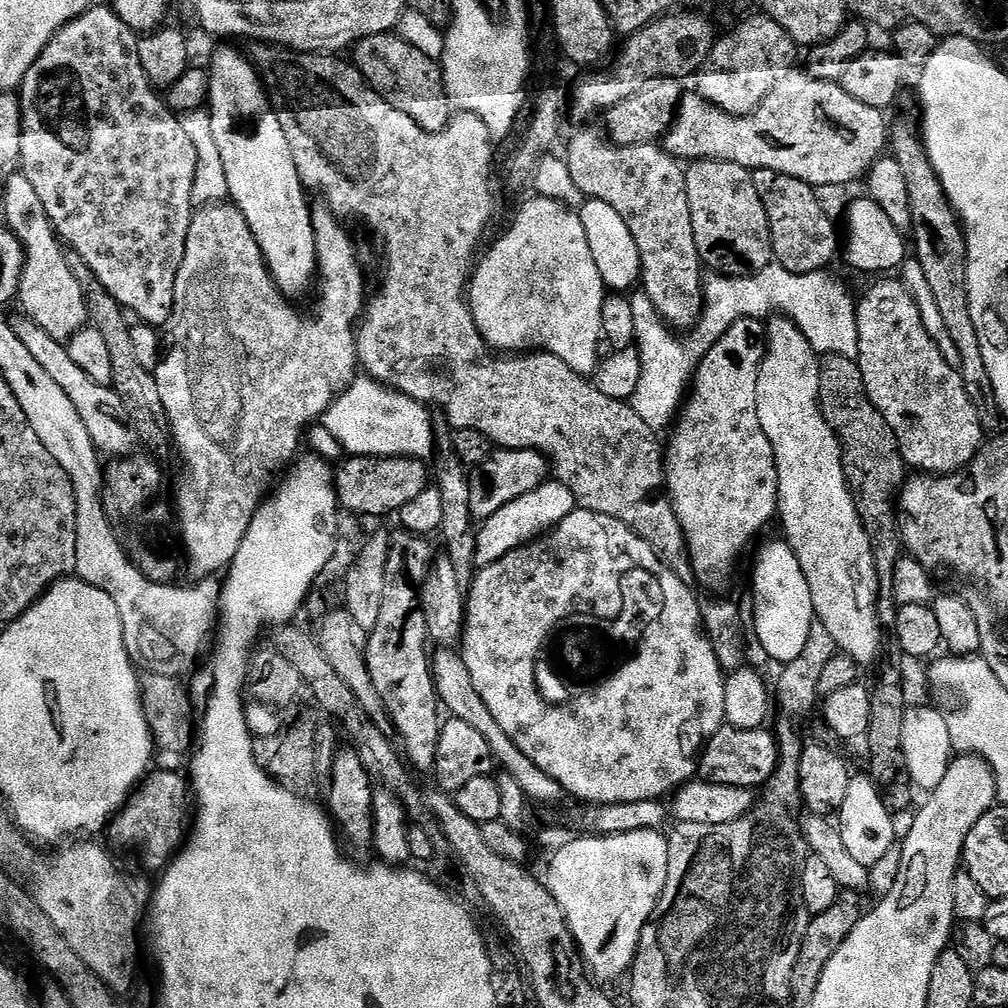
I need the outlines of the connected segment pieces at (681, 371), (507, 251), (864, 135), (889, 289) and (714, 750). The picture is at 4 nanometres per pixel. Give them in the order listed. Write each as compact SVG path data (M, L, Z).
M633 291L630 299L636 319L634 347L641 356L641 378L630 403L634 414L638 414L638 418L642 418L642 422L646 422L646 426L650 426L650 430L660 434L663 433L663 428L668 423L671 425L677 419L678 413L681 411L682 401L685 399L686 389L690 384L690 373L694 368L694 360L688 357L687 350L680 345L680 340L676 337L679 335L657 316L650 298L644 291Z
M544 196L526 201L517 210L508 233L479 257L466 296L480 331L479 339L496 348L492 350L500 354L524 354L529 350L549 352L562 358L579 376L588 378L600 360L597 345L602 337L602 302L606 289L598 266L594 266L579 211Z
M793 70L774 85L750 116L731 116L701 98L692 90L681 96L675 120L662 137L662 148L681 162L697 160L725 160L749 170L761 168L778 174L790 174L813 186L820 184L848 184L865 175L868 169L885 155L890 144L890 124L884 121L885 113L871 108L858 98L850 98L835 80L819 80L807 70Z
M880 278L876 285L865 294L860 300L860 305L856 308L856 352L855 359L862 370L862 378L866 382L866 394L870 394L870 402L874 402L874 406L882 414L882 418L886 418L886 422L890 426L890 430L894 430L896 441L900 447L900 460L908 463L910 467L916 468L917 473L931 474L933 476L948 476L952 472L959 472L961 468L967 468L968 463L975 458L977 452L980 451L985 443L984 428L980 425L980 412L976 409L976 404L972 401L972 396L968 393L968 388L964 385L964 380L960 377L960 368L951 364L942 354L942 350L938 350L938 346L930 334L926 334L926 328L922 322L922 316L918 314L918 306L914 302L914 298L910 294L903 279L886 280L890 278Z
M725 726L720 728L713 736L709 736L698 757L699 779L709 780L711 784L722 786L734 786L738 790L744 788L756 788L767 785L768 779L776 773L776 767L780 765L780 746L775 735L767 732L767 727L756 729L736 729Z

